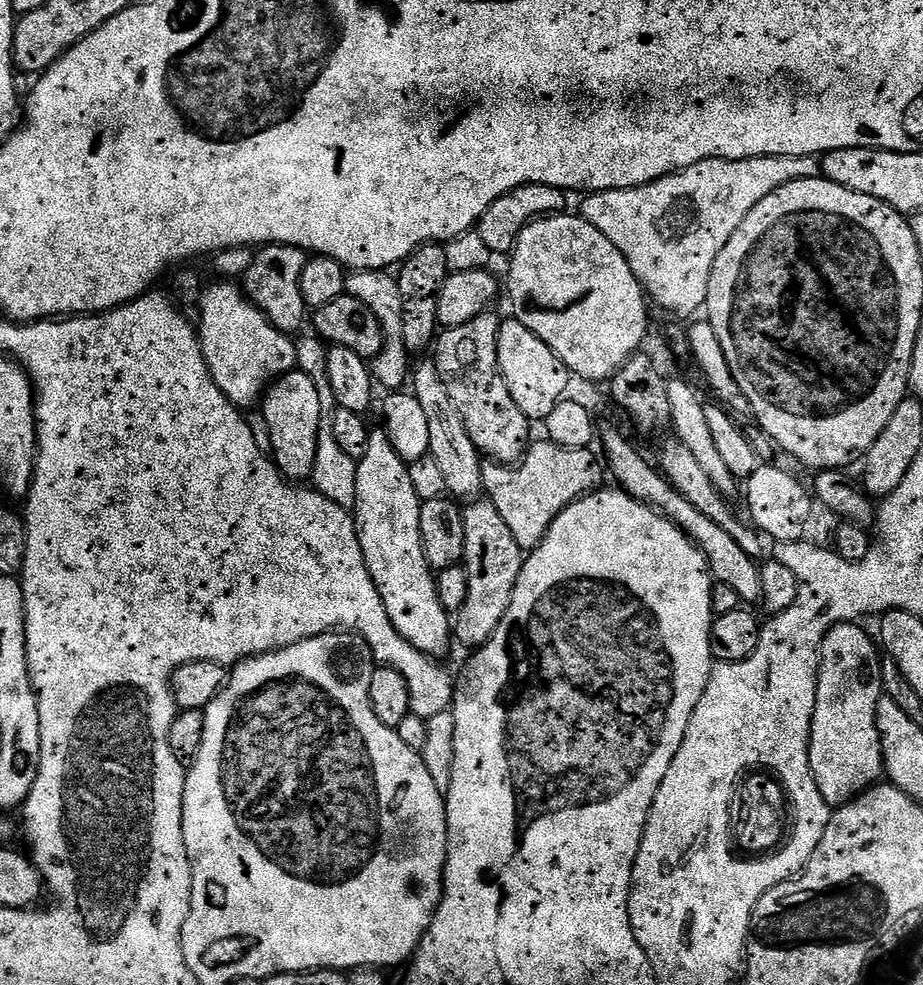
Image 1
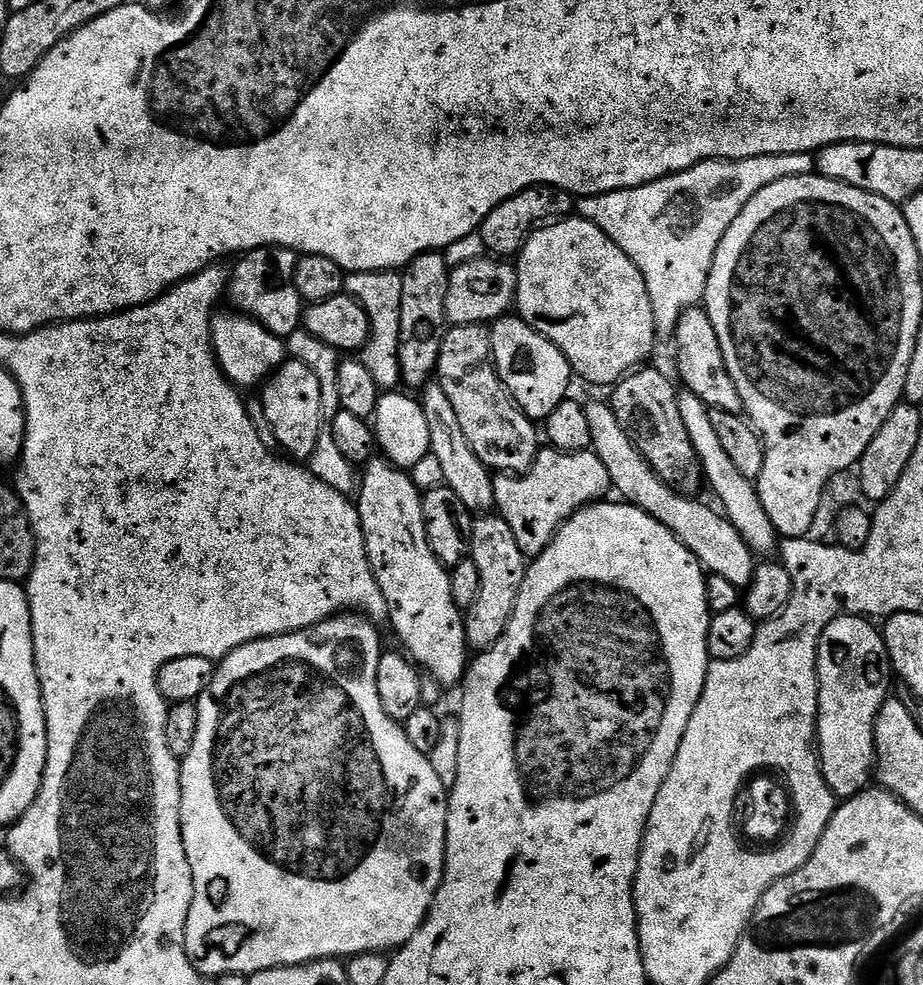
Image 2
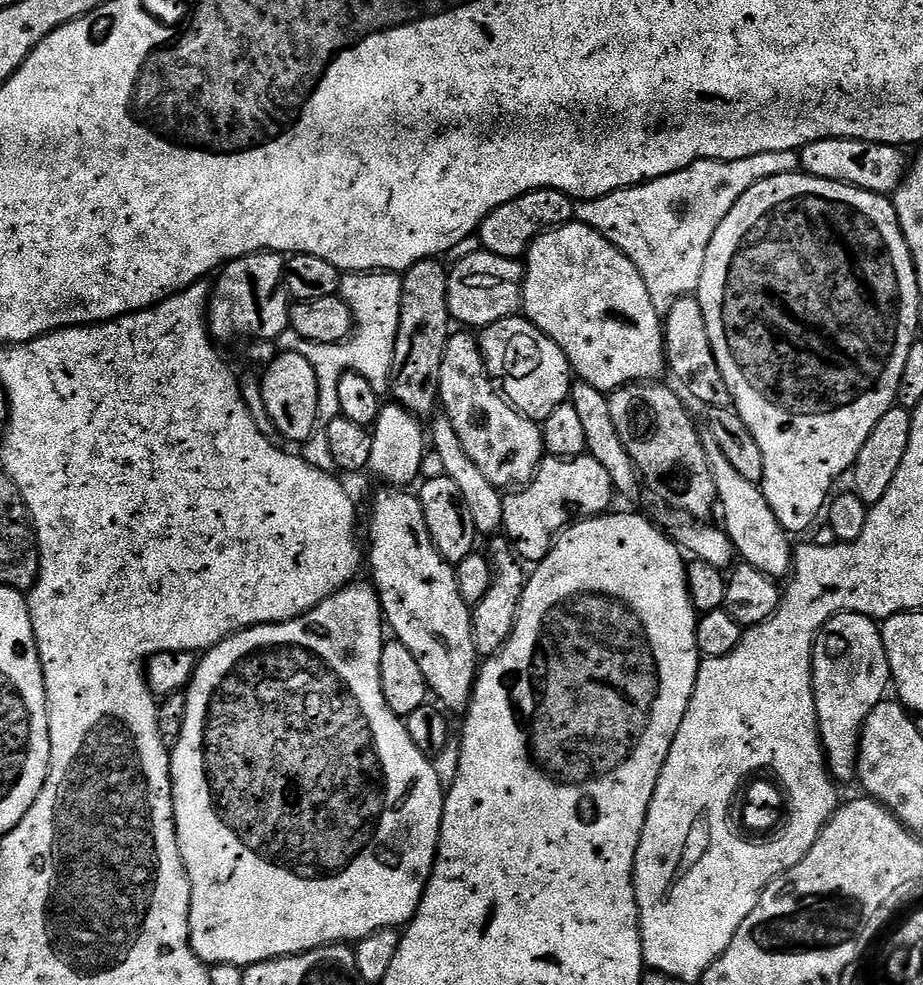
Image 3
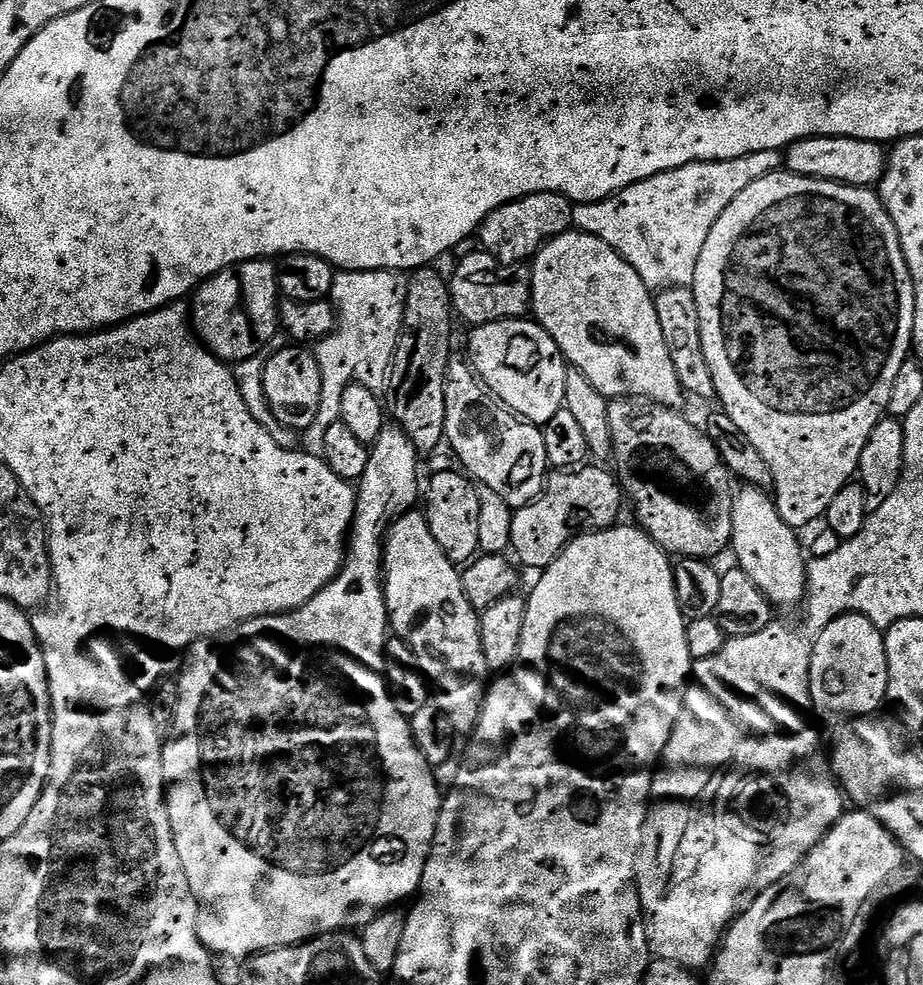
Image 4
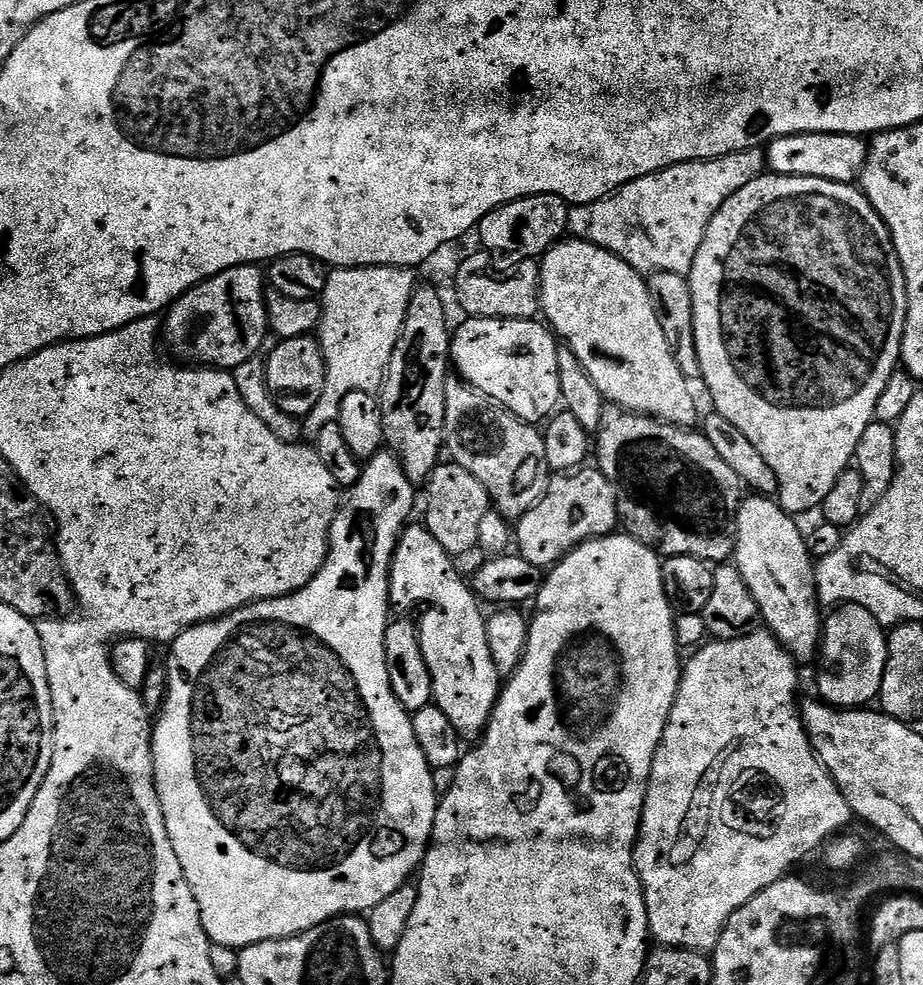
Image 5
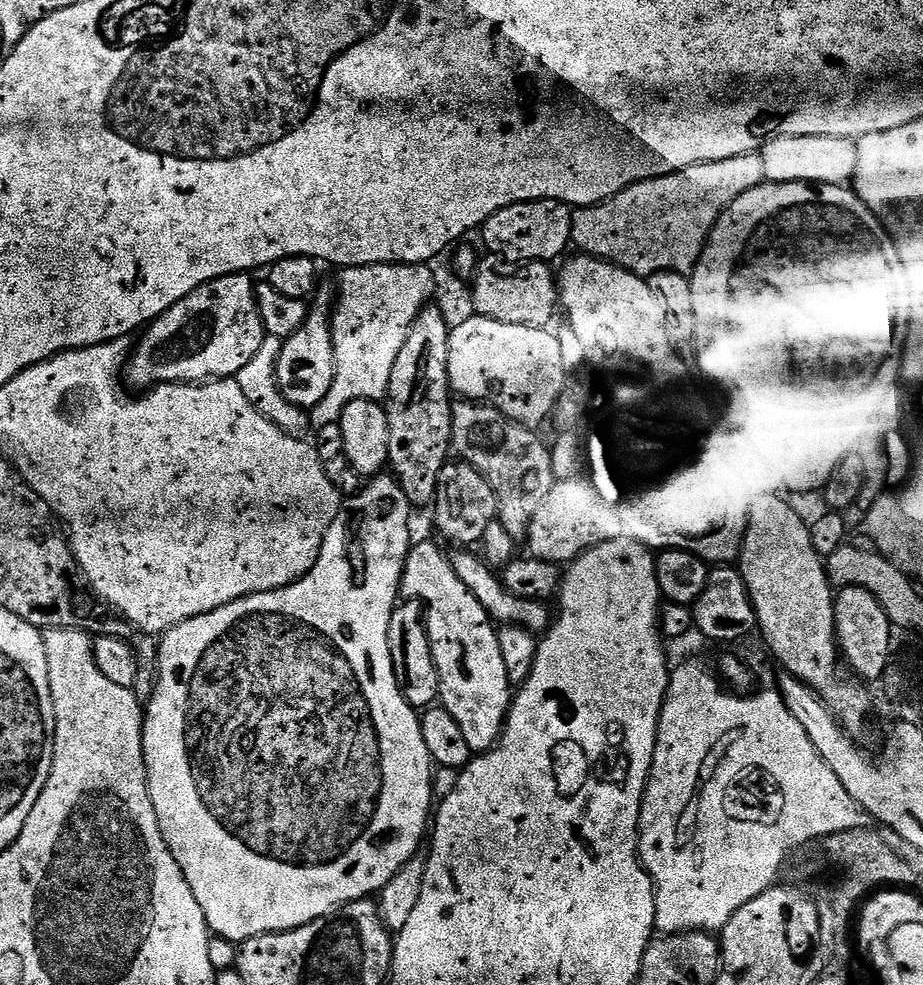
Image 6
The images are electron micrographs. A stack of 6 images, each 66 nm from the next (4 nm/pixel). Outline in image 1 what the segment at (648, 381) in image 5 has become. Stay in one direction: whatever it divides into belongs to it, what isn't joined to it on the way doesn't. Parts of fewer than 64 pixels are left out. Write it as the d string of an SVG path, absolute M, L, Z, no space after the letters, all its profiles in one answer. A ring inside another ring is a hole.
M578 214L568 215L541 217L523 228L515 248L510 253L512 265L508 268L506 296L508 292L508 300L512 303L511 315L518 322L522 322L522 326L526 326L526 330L530 330L535 336L542 338L542 342L546 342L546 346L550 346L550 350L554 350L554 354L558 354L558 358L568 367L568 371L573 377L581 376L584 380L604 380L604 382L608 382L616 375L618 369L623 368L629 358L641 351L640 343L643 342L644 335L648 332L648 308L650 309L650 304L646 299L644 288L638 282L634 270L630 270L626 258L622 258L618 246L614 246L614 242L610 242L596 226L591 226L590 223L586 222L584 217Z

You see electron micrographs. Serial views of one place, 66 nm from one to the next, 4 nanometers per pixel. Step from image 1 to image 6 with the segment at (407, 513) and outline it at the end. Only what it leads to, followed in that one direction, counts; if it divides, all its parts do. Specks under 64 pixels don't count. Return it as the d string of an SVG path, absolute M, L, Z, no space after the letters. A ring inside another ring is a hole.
M413 543L408 549L408 557L404 563L404 576L400 579L401 593L409 600L419 600L426 605L426 623L428 625L428 641L434 658L434 666L440 675L439 703L452 715L454 722L466 737L473 754L483 754L500 739L504 731L504 720L508 709L512 706L514 686L506 674L506 662L502 662L502 649L498 647L498 628L491 616L462 586L462 578L454 574L451 559L436 544Z

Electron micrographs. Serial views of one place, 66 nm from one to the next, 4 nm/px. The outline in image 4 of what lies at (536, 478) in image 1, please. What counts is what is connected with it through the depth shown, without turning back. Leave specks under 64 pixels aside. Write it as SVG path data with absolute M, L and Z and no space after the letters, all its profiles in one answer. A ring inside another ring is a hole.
M581 466L575 470L553 471L547 477L543 494L537 496L526 507L513 511L512 529L510 530L510 538L512 539L511 551L513 553L516 552L517 557L515 556L515 559L521 565L524 563L526 567L536 568L535 570L546 569L556 561L558 554L562 554L564 547L575 536L586 532L595 532L601 528L611 528L619 521L616 520L620 516L620 500L622 504L622 489L619 480L616 479L615 475L607 467L588 467Z

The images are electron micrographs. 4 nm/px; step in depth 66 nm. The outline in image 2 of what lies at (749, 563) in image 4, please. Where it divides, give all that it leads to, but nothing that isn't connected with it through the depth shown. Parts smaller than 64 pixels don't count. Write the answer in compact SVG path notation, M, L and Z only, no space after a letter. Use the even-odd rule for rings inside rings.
M684 390L679 393L678 414L682 414L682 426L698 454L700 471L707 487L709 484L713 494L720 499L719 507L723 515L727 516L734 530L738 530L738 534L747 542L753 553L768 552L771 548L773 551L778 544L776 528L766 518L766 512L762 510L760 495L756 492L755 483L747 480L742 474L738 474L738 470L734 470L734 462L730 462L726 449L722 447L722 441L714 431L714 425L710 423L708 410L702 398L698 398L693 392Z

